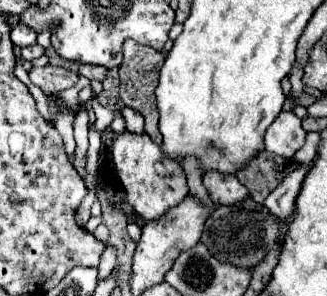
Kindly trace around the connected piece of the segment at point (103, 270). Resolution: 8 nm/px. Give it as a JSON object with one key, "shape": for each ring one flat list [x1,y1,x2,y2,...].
{"shape":[[106,246,106,252,102,254,102,260,100,260,100,266,98,266,98,280,106,280,112,270,114,270,114,250,110,246]]}

